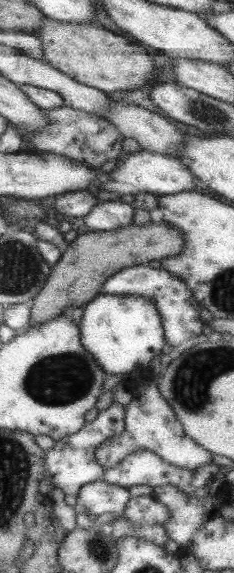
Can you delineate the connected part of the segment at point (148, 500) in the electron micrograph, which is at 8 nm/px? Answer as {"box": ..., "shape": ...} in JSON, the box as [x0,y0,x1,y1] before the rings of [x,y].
{"box":[124,495,170,525],"shape":[[[154,495],[131,497],[124,508],[126,520],[136,525],[164,524],[170,519],[170,510]]]}

